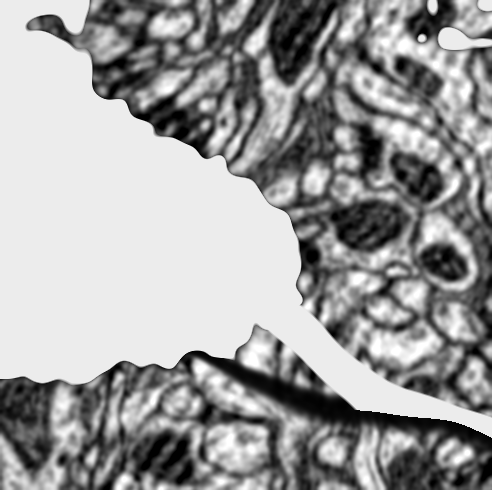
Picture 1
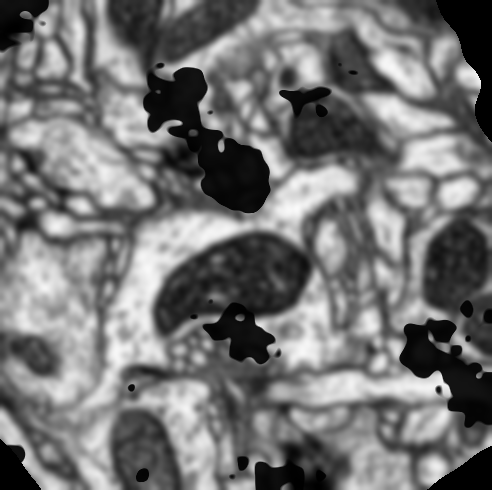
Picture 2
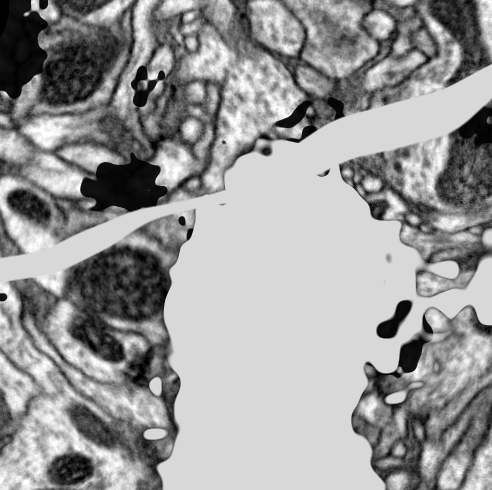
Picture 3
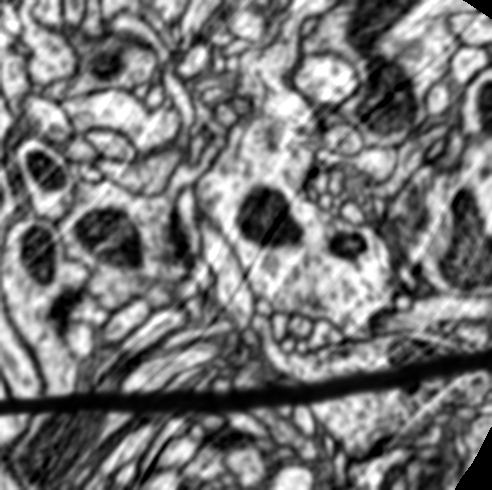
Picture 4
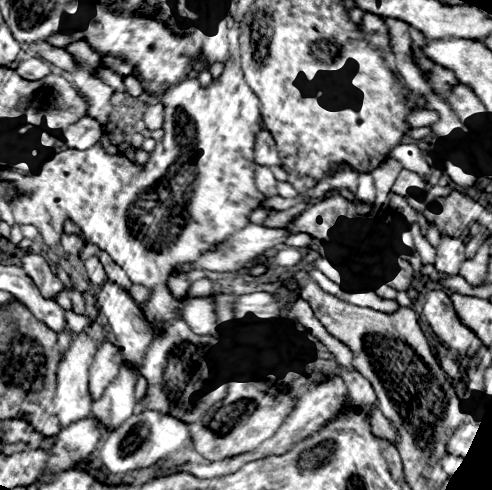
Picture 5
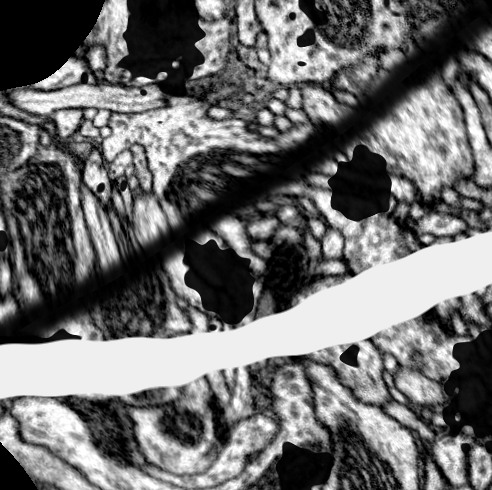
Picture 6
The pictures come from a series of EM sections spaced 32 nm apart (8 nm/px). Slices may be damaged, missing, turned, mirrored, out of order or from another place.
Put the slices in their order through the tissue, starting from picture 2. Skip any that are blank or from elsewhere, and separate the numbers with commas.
2, 6, 3, 5, 1, 4

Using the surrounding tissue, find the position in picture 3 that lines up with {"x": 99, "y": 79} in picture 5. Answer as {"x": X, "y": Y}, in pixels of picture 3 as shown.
{"x": 382, "y": 82}

